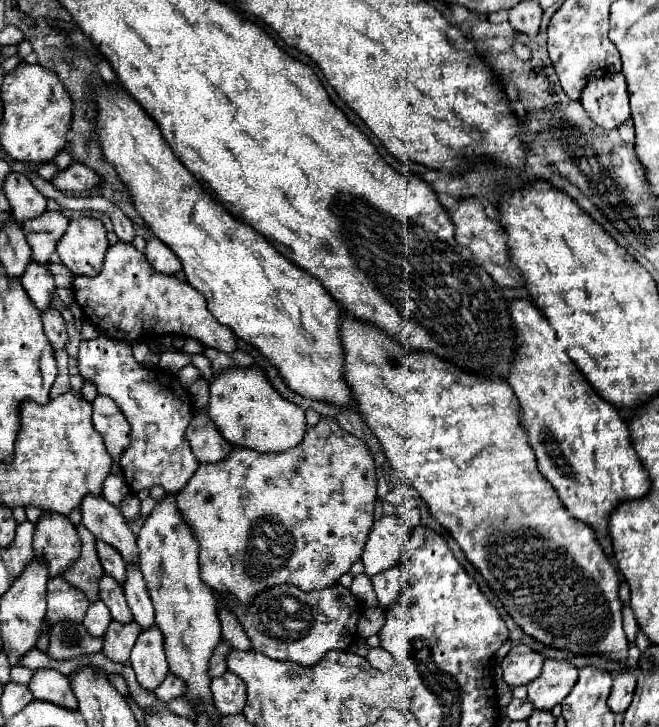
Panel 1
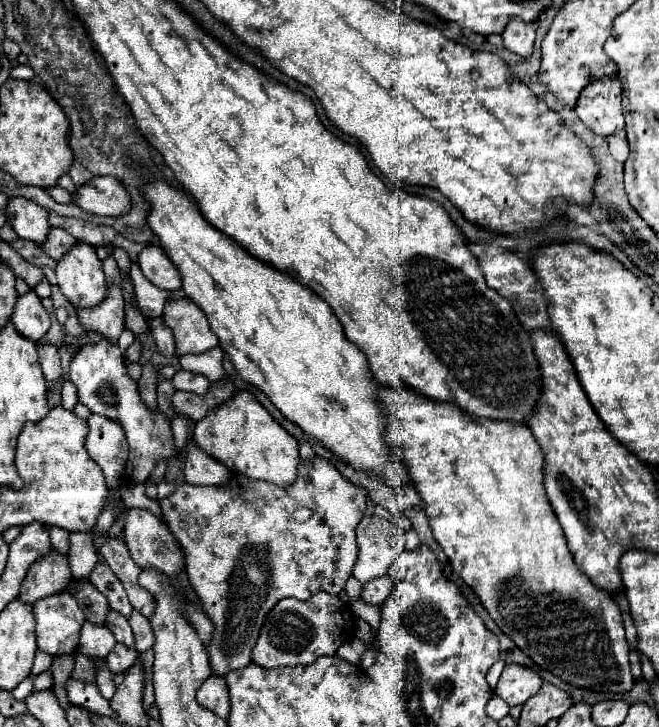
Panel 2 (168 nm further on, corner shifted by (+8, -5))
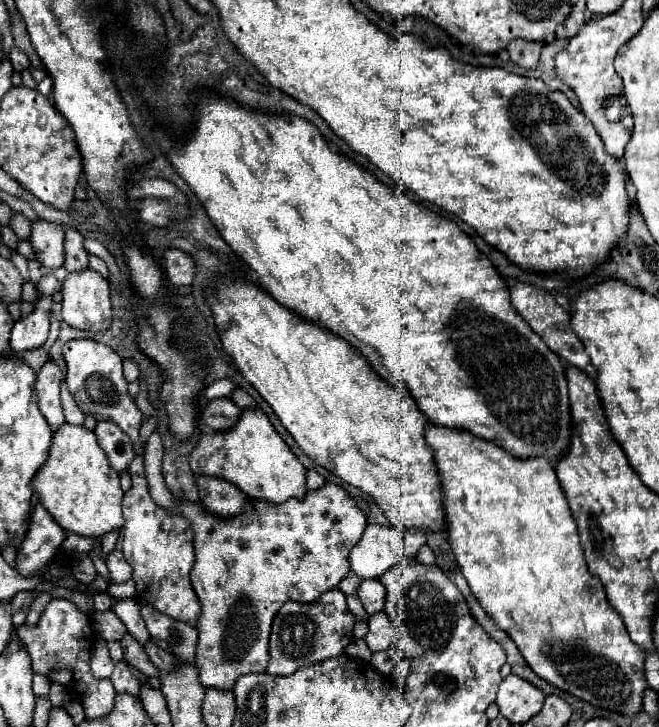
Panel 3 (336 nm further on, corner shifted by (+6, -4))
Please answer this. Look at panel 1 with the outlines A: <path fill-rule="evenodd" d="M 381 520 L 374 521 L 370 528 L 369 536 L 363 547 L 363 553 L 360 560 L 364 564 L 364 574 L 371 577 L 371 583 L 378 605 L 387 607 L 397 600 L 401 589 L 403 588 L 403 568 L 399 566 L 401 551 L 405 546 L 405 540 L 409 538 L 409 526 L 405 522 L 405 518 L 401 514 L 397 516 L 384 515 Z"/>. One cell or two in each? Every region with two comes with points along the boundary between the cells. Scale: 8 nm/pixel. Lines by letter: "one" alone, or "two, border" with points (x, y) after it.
A: two, border (398, 563), (384, 570), (371, 577)

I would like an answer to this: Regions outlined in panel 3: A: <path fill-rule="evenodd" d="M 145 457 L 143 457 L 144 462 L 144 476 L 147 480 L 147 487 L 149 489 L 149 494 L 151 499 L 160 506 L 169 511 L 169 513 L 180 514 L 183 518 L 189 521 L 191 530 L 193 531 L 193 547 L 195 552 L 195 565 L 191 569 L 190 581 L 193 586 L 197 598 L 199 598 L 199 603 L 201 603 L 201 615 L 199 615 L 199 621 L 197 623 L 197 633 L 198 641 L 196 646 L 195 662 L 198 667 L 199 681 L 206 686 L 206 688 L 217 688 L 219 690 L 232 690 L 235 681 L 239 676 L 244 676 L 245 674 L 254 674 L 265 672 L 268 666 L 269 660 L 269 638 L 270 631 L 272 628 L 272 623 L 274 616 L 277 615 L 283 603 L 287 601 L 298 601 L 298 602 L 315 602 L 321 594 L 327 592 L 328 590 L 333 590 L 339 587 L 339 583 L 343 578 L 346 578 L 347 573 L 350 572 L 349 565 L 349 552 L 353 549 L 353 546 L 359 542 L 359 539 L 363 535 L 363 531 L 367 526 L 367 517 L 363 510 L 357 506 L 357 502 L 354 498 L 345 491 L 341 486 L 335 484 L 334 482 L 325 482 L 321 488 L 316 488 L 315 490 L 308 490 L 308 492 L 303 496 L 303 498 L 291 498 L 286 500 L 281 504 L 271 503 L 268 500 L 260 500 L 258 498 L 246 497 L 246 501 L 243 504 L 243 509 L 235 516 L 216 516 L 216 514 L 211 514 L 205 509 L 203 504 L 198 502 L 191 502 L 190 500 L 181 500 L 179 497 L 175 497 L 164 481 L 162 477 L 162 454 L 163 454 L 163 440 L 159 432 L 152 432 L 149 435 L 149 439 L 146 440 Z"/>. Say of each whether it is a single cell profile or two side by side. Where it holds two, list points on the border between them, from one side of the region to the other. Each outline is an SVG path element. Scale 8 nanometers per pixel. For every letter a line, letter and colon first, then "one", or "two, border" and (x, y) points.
A: one

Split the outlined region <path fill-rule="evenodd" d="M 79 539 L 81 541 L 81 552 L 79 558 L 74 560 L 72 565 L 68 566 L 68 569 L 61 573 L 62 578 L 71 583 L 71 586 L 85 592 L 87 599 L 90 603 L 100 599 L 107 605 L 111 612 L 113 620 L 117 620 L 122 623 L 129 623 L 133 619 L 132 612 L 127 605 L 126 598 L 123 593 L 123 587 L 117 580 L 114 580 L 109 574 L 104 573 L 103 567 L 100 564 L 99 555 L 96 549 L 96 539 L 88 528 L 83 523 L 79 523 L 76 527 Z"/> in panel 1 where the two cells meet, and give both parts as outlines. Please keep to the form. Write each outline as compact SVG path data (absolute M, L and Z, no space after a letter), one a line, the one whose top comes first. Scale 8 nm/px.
M79 523L76 530L81 541L81 552L79 558L74 560L61 576L71 583L71 586L85 592L87 599L92 603L99 599L98 583L104 571L97 554L95 536L83 523Z
M104 573L98 586L99 599L107 605L113 620L122 623L129 623L134 620L123 593L123 587L117 580L114 580L109 574Z

